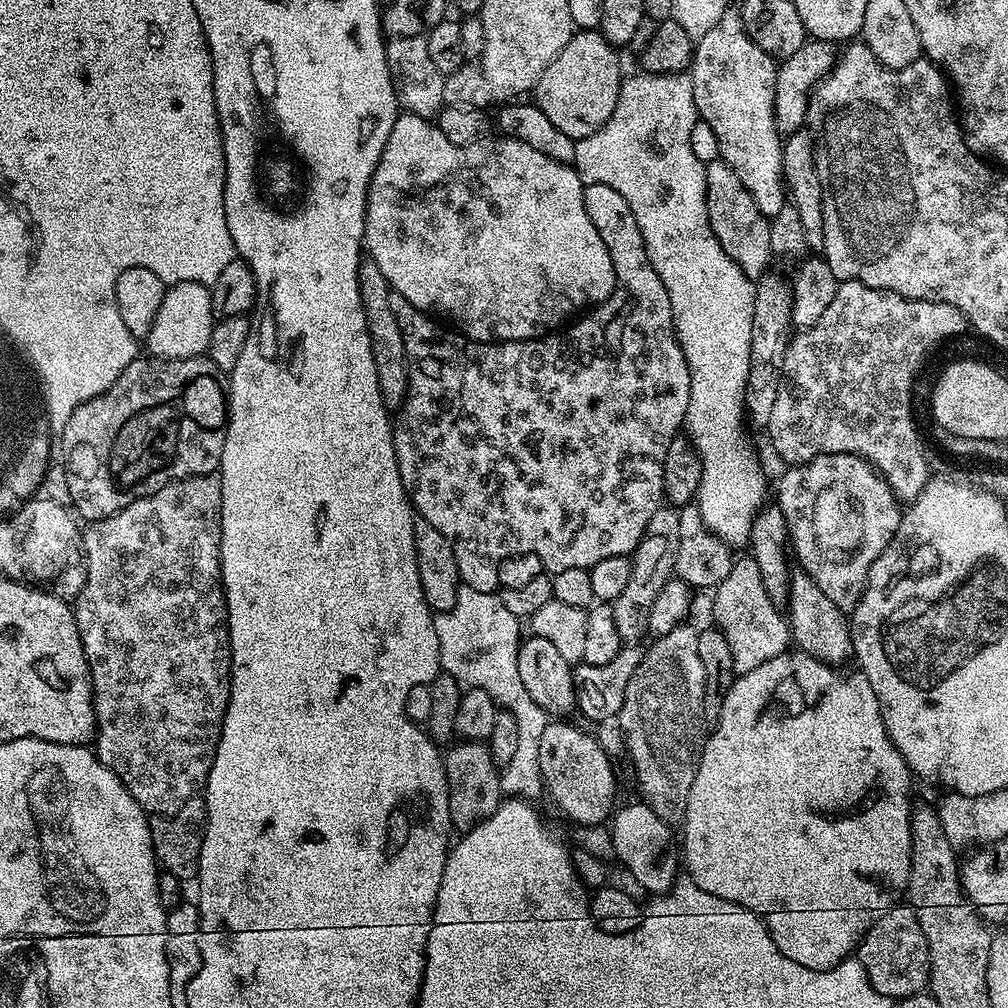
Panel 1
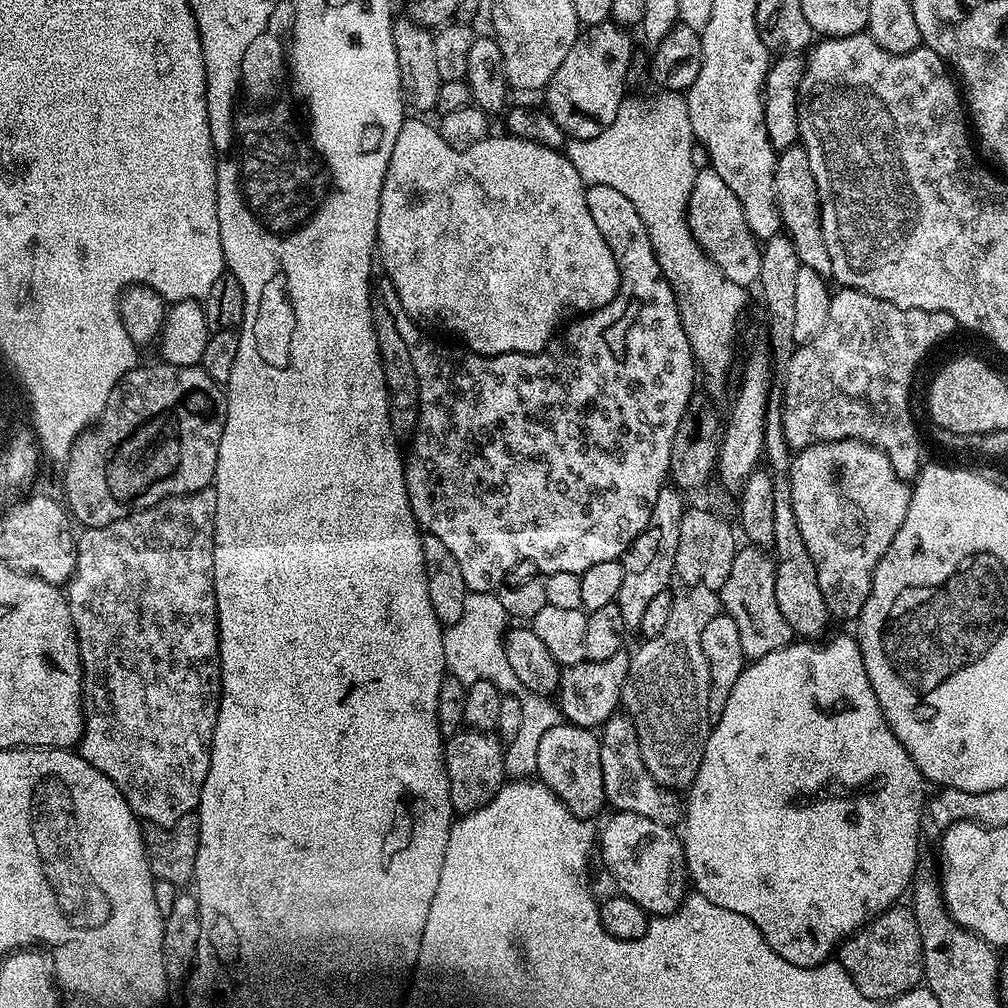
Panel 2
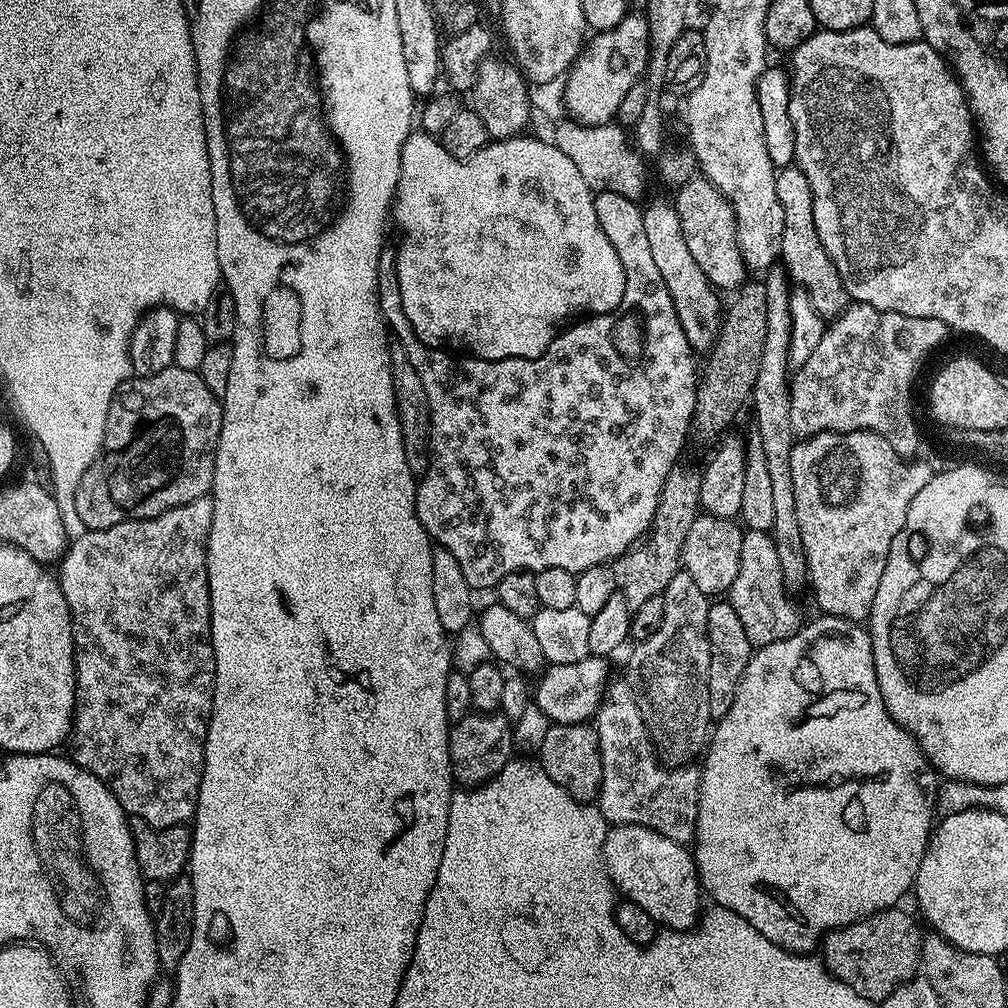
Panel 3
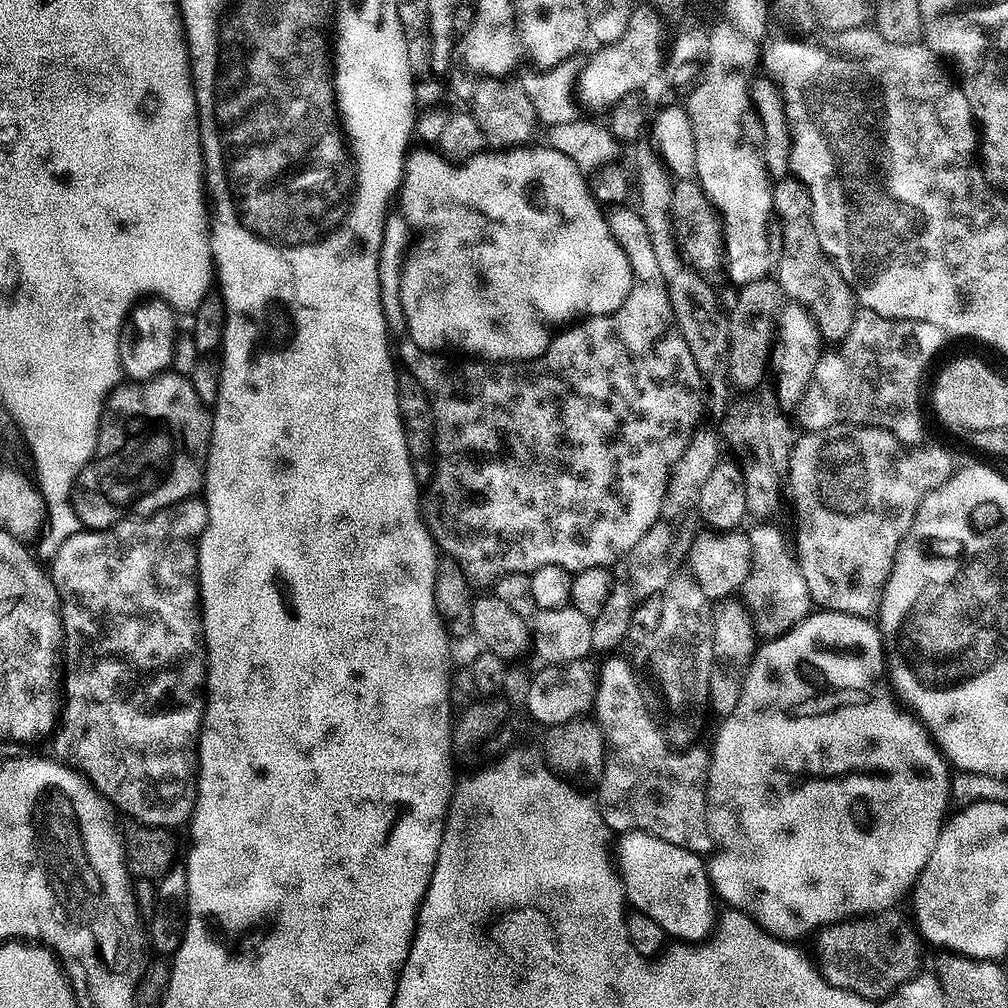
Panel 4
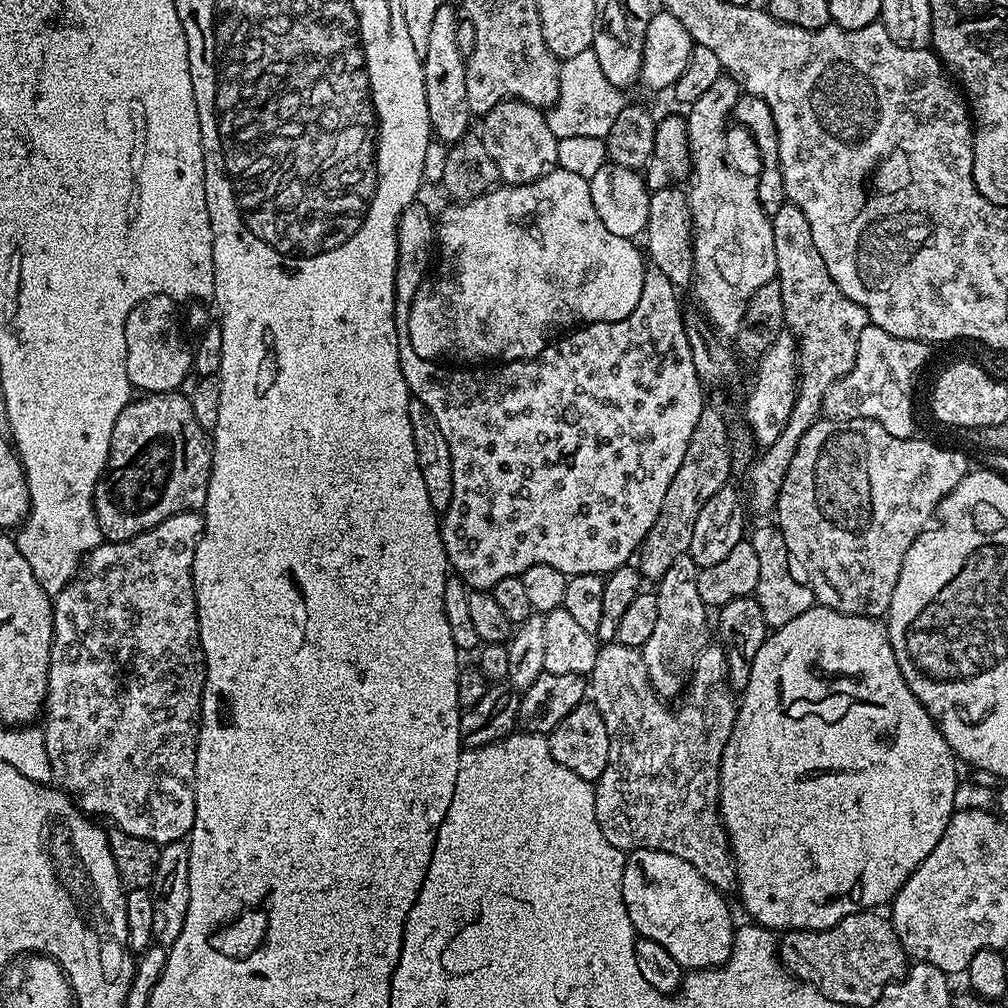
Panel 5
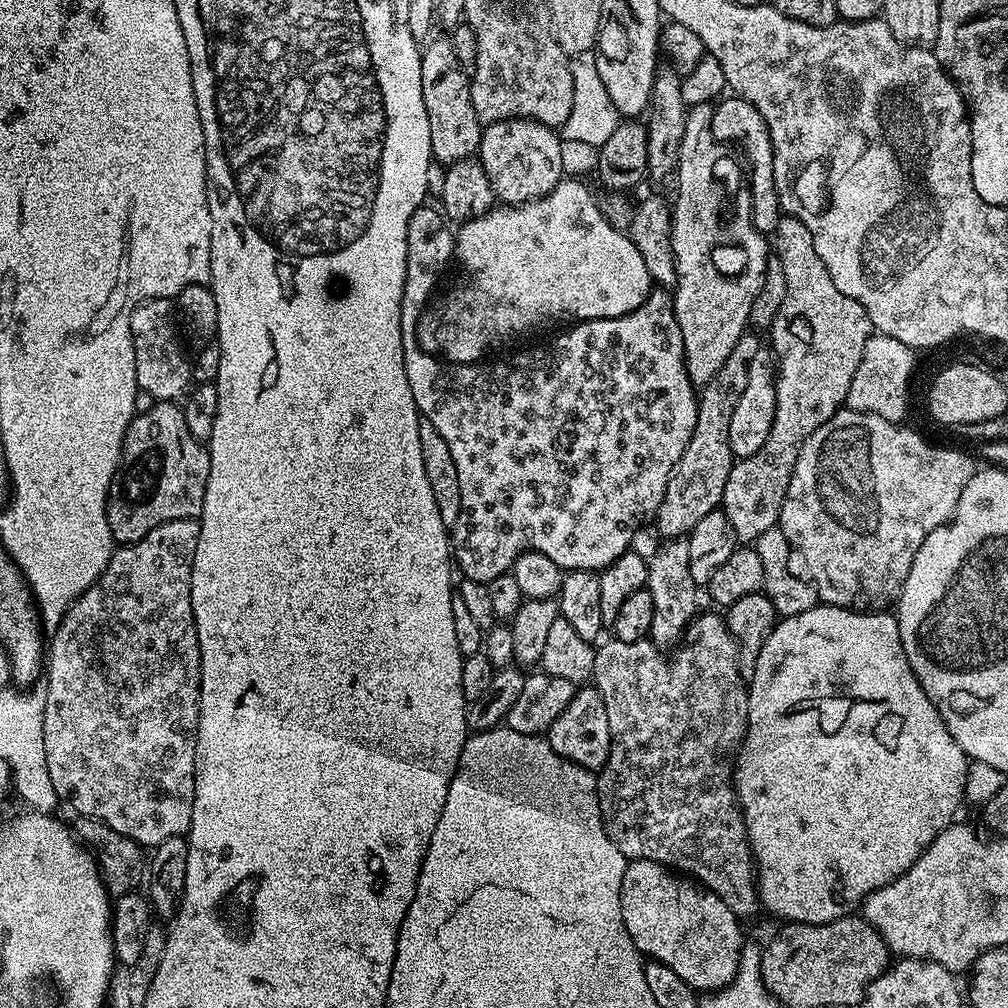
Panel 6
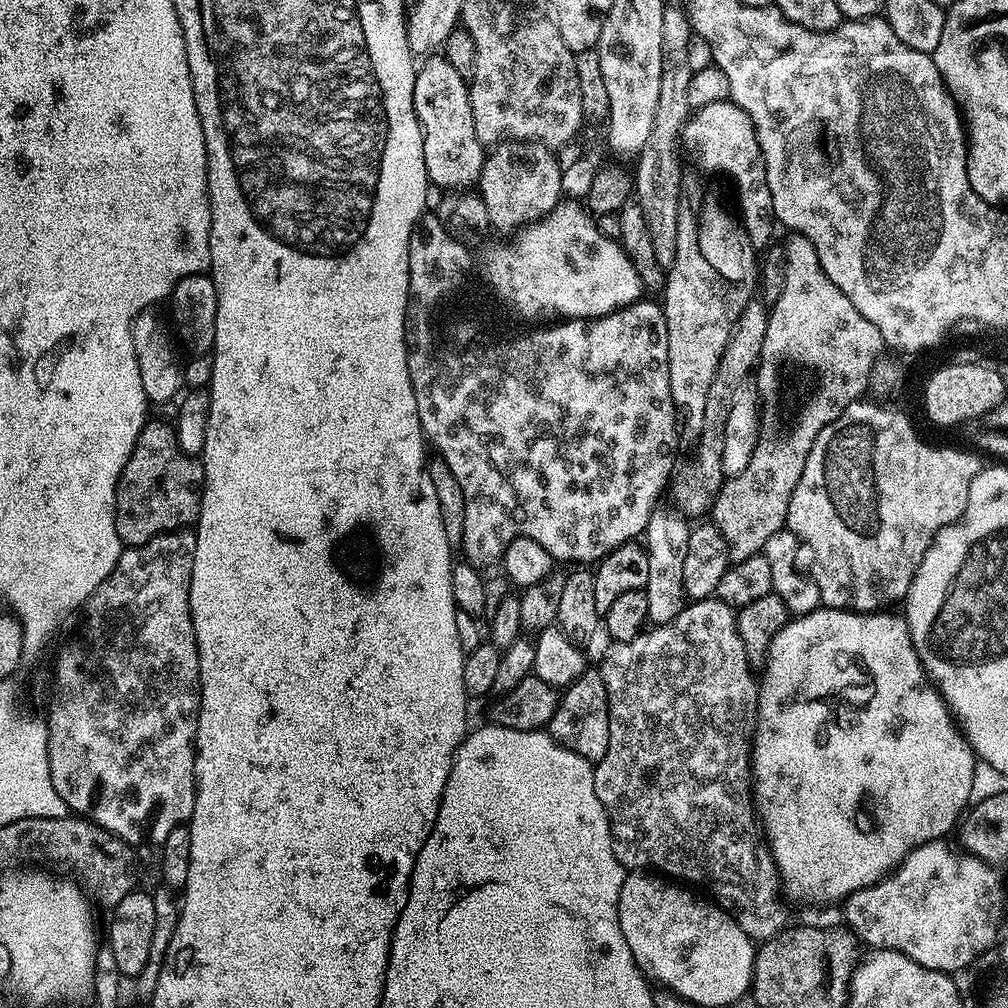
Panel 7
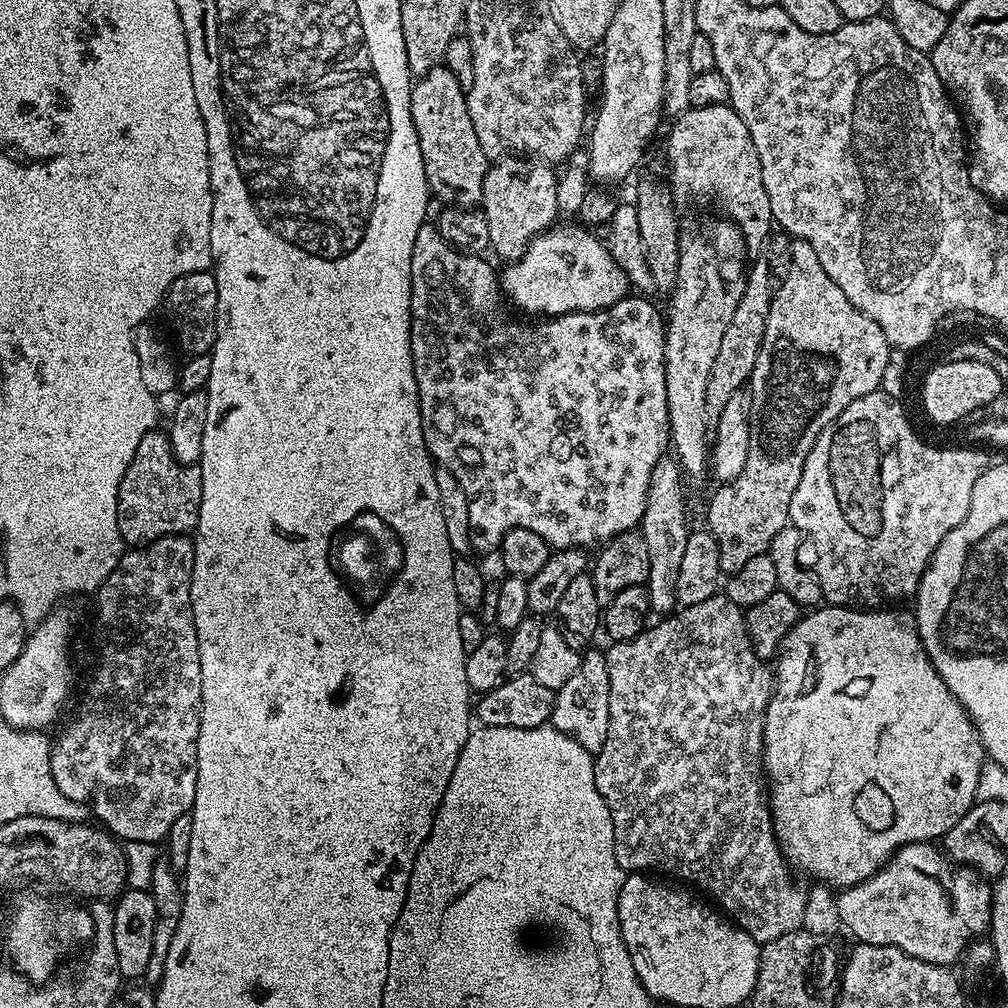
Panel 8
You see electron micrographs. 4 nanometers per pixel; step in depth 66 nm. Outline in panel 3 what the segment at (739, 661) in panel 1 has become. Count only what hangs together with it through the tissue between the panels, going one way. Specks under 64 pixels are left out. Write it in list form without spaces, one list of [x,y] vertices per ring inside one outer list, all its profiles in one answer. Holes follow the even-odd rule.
[[[745,531],[738,578],[734,578],[726,596],[734,606],[738,618],[742,618],[742,626],[746,629],[746,636],[750,638],[753,649],[782,642],[800,631],[800,612],[792,605],[788,591],[790,588],[785,581],[782,562],[778,558],[778,550],[771,535],[768,532]]]

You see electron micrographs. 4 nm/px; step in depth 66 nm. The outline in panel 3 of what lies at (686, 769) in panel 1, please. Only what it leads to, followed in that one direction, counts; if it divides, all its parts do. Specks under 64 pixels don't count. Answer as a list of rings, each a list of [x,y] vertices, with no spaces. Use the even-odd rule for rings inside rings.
[[[683,570],[674,574],[662,594],[664,598],[664,617],[658,634],[639,641],[635,645],[632,657],[628,660],[626,679],[632,685],[636,701],[644,715],[648,733],[656,745],[659,755],[669,765],[688,766],[701,755],[710,743],[710,729],[714,721],[710,714],[710,690],[706,690],[706,678],[710,674],[710,642],[708,641],[708,605],[709,597],[698,590],[698,585],[690,574]]]

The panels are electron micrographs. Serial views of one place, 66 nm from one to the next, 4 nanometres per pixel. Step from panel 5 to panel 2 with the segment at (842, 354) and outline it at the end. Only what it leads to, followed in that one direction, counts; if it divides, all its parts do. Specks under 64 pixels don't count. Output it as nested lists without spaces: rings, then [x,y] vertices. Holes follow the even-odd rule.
[[[797,142],[783,149],[777,155],[774,170],[774,194],[776,207],[780,209],[780,223],[783,231],[794,242],[794,254],[798,254],[801,265],[814,270],[819,276],[831,277],[830,250],[826,250],[826,238],[822,234],[820,221],[820,199],[814,174],[810,174],[810,158],[804,145]]]

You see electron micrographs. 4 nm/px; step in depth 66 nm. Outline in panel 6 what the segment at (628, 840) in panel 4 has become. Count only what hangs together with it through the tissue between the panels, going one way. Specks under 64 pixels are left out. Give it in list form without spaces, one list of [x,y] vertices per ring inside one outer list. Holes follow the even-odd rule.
[[[634,860],[629,863],[622,878],[620,901],[622,922],[626,922],[626,930],[636,949],[645,957],[674,970],[674,974],[678,974],[678,978],[682,978],[682,982],[689,984],[693,990],[715,993],[717,988],[725,988],[740,971],[740,954],[746,947],[744,932],[740,929],[741,917],[733,914],[718,894],[709,892],[695,879],[685,878],[654,860]]]

